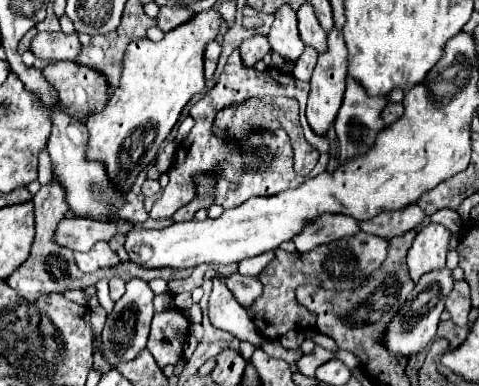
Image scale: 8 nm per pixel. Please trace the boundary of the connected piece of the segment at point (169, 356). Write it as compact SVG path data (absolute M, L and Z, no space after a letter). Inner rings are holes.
M169 308L153 316L149 332L149 352L159 368L177 364L183 352L183 342L189 336L189 320L177 308Z

